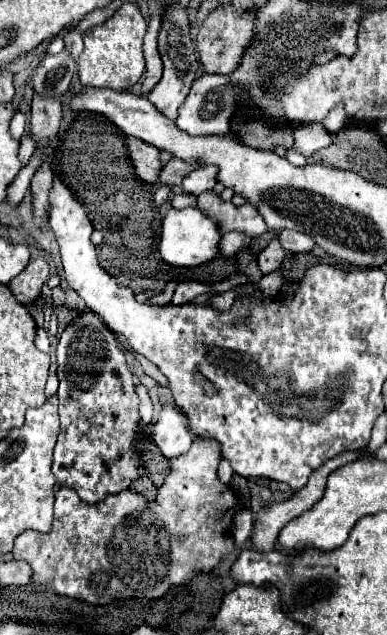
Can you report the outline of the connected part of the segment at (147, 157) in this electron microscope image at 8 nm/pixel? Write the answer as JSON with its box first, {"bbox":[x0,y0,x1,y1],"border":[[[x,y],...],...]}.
{"bbox":[127,137,161,183],"border":[[[127,137],[127,149],[129,149],[129,157],[131,157],[131,163],[135,167],[137,177],[143,179],[145,183],[155,183],[157,175],[161,171],[157,147],[147,145],[135,137]]]}

